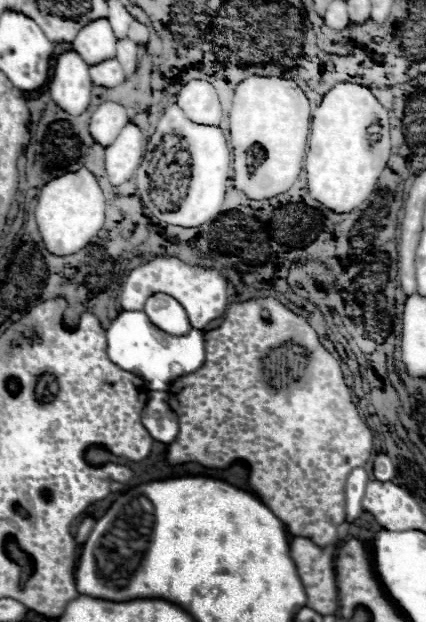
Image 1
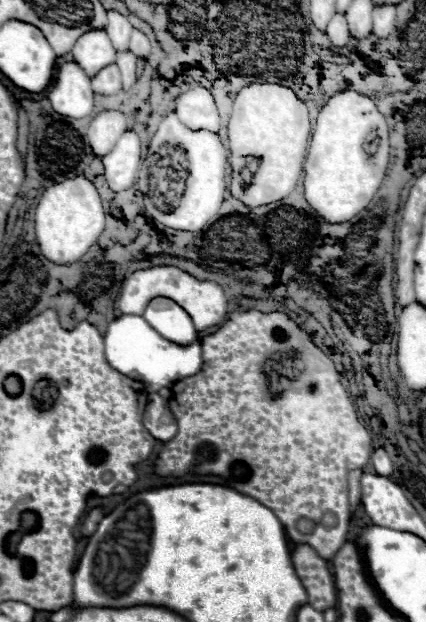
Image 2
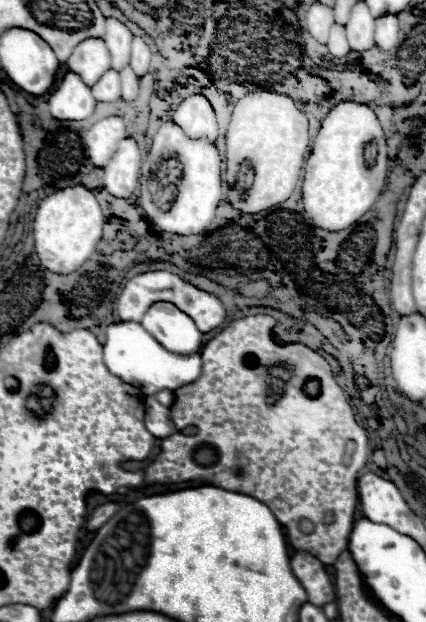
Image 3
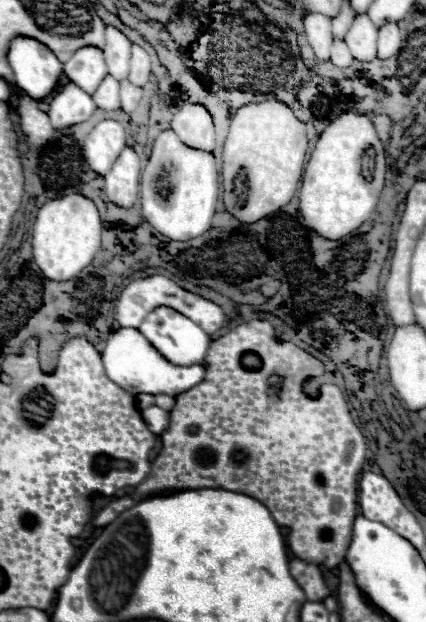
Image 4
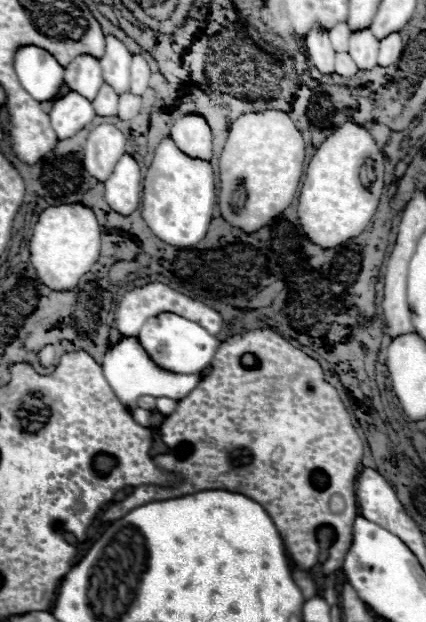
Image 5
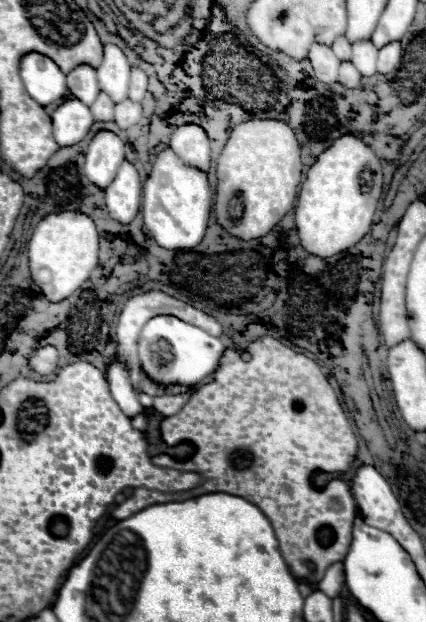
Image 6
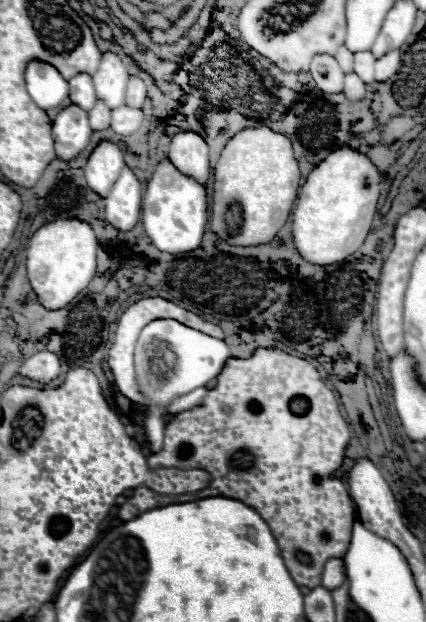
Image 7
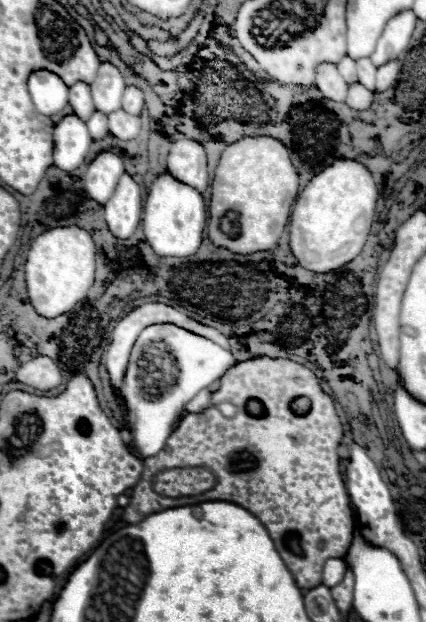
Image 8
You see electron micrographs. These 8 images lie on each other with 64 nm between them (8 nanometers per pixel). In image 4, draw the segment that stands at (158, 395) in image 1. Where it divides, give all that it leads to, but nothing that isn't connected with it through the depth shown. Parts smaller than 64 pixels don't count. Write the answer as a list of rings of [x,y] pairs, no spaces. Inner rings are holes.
[[[156,404],[144,408],[144,410],[142,410],[142,418],[144,418],[148,430],[150,430],[152,434],[158,434],[158,436],[160,436],[162,432],[166,432],[168,426],[170,426],[170,412],[158,408]]]

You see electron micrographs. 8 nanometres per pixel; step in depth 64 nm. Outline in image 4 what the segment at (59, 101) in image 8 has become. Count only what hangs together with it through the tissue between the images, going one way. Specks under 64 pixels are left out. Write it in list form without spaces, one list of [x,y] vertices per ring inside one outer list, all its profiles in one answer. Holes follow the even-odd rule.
[[[16,36],[8,44],[6,58],[16,84],[26,90],[28,96],[40,100],[56,88],[62,74],[62,62],[46,44],[28,36]]]

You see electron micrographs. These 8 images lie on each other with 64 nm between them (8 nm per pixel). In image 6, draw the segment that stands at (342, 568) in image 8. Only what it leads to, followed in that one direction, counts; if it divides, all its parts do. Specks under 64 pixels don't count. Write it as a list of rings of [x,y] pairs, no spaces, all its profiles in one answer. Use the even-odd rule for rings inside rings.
[[[338,562],[338,564],[332,564],[332,566],[326,570],[326,574],[324,574],[322,582],[318,584],[318,588],[320,588],[328,598],[334,600],[334,598],[340,594],[342,586],[344,586],[344,570],[342,570],[342,562]]]

